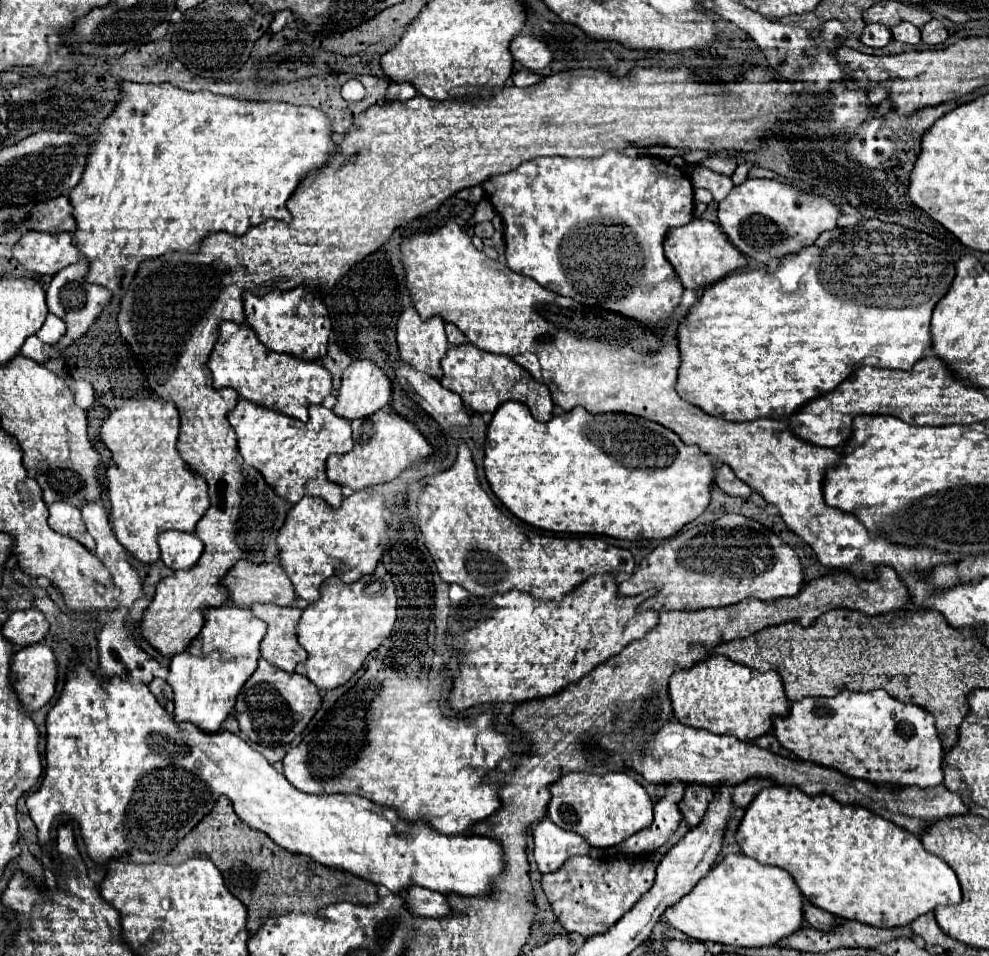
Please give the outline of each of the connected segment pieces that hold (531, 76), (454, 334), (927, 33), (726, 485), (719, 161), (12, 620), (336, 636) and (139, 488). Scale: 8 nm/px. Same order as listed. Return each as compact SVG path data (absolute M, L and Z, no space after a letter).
M520 70L520 72L516 72L514 76L514 84L516 86L532 86L532 84L536 84L536 82L540 82L544 76L542 74L536 74L536 72L528 72L528 70Z
M446 322L446 336L448 336L448 342L450 342L452 346L466 342L466 336L464 336L456 326L452 326L450 322Z
M932 18L928 24L922 26L922 42L936 46L936 44L942 44L946 38L948 38L948 32L940 20Z
M718 464L718 466L716 466L714 482L716 482L724 492L728 492L728 494L732 494L732 496L746 496L746 498L748 498L748 496L752 494L752 488L750 488L746 482L738 480L738 478L732 474L730 466L726 466L726 464Z
M710 156L708 160L702 160L700 162L702 166L718 172L718 174L724 174L724 176L732 176L734 170L736 170L736 162L732 158L720 158L720 156Z
M38 608L12 612L2 628L6 638L10 638L16 646L36 644L48 634L48 630L50 630L50 624L46 622L44 614Z
M378 564L372 576L346 584L340 578L328 578L320 586L320 600L302 610L302 618L296 624L298 644L308 652L304 664L298 664L296 672L304 674L320 692L346 684L358 668L362 668L366 656L374 652L386 636L390 636L396 616L398 598L396 588L382 564Z
M130 398L124 402L122 408L114 410L102 424L100 436L108 450L112 452L114 466L106 470L108 476L108 496L110 496L110 518L112 518L112 530L120 544L130 550L130 554L146 564L154 564L160 560L160 550L156 544L158 534L166 530L182 530L182 532L194 532L198 520L208 510L208 486L206 480L192 472L188 464L180 458L176 450L180 432L180 416L174 406L174 402L164 400L152 400L152 398Z

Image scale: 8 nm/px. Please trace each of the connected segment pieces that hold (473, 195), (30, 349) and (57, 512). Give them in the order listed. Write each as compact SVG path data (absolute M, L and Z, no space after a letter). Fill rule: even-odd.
M472 186L472 188L458 192L456 196L462 200L468 200L468 202L480 202L484 198L484 190L482 190L482 186Z
M30 336L30 338L24 342L20 354L26 356L26 358L32 358L34 362L40 362L40 364L46 364L50 358L56 358L56 356L58 356L58 352L54 350L54 346L40 342L36 336Z
M54 502L54 506L48 506L48 524L52 530L62 532L74 540L78 540L84 548L88 548L90 552L94 552L96 542L94 538L88 534L82 514L78 508L74 506L66 506L66 502Z

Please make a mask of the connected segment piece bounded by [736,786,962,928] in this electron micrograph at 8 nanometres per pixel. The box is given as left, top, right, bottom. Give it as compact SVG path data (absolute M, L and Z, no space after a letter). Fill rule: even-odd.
M784 786L762 790L762 794L758 794L758 798L754 798L746 808L736 832L736 842L746 856L760 864L772 864L788 870L796 878L796 884L808 902L844 920L858 920L878 928L908 926L912 920L932 912L936 906L958 904L962 900L960 882L954 870L938 856L926 852L918 836L862 806L844 806L828 794L812 798L796 788Z

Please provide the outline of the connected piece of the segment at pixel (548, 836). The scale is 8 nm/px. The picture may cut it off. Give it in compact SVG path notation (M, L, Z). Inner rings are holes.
M544 818L532 830L534 858L542 874L558 870L570 856L588 854L590 844L576 832L562 830L552 820Z

